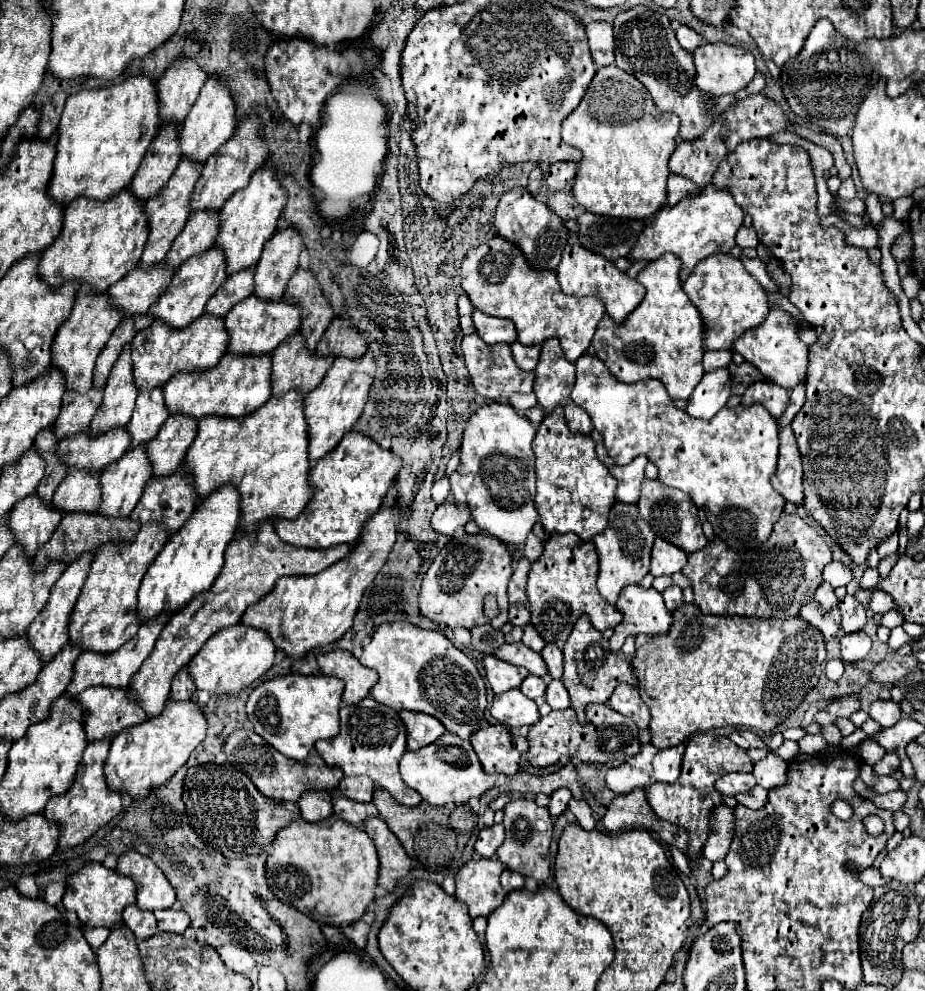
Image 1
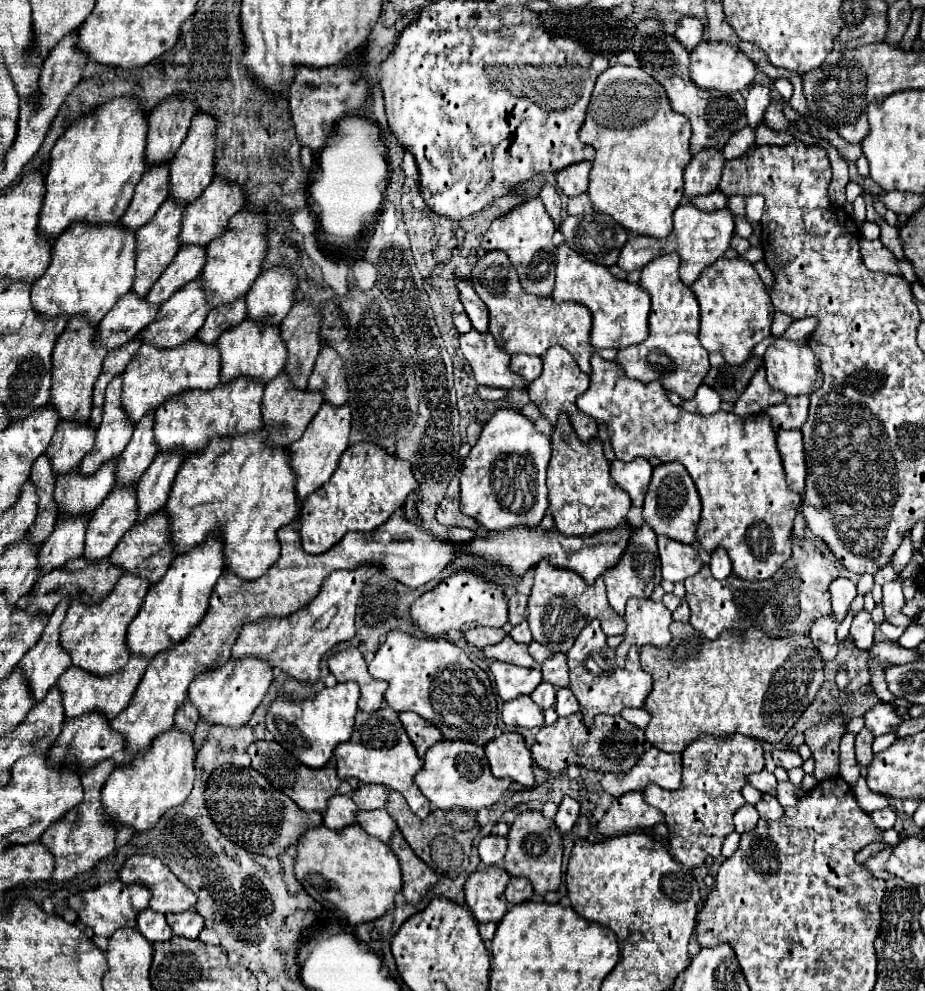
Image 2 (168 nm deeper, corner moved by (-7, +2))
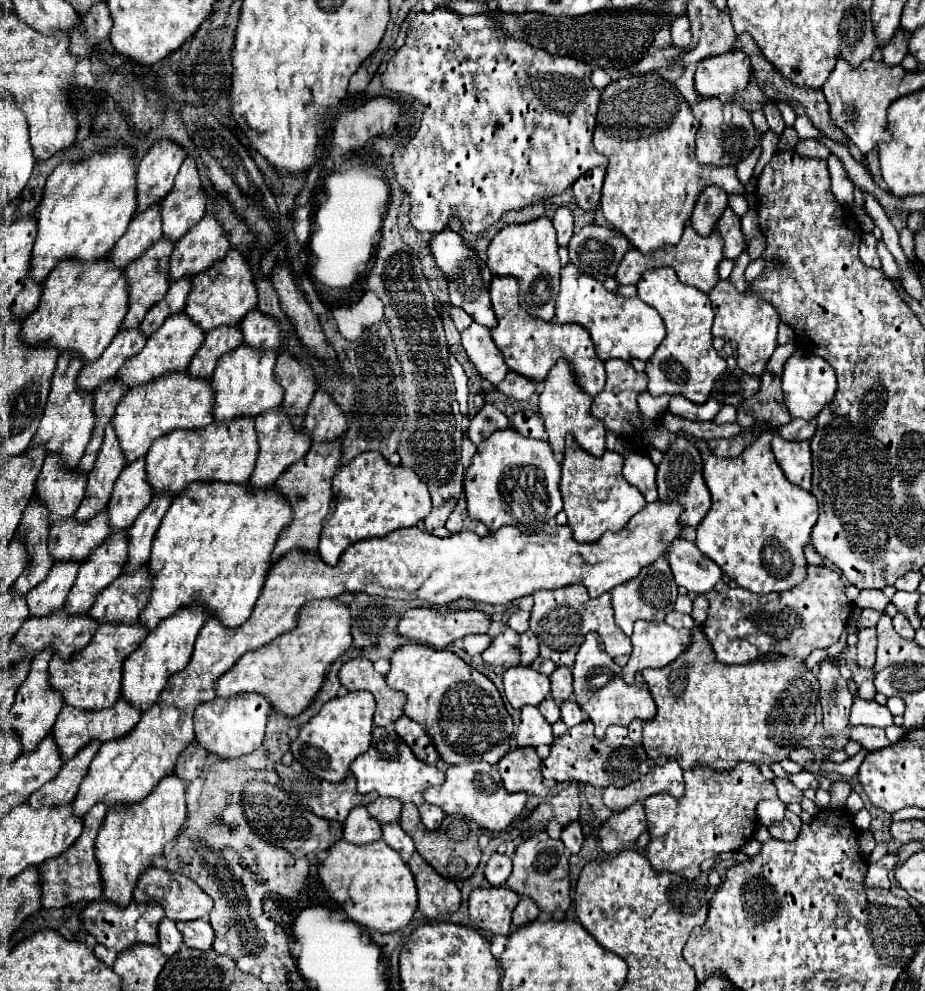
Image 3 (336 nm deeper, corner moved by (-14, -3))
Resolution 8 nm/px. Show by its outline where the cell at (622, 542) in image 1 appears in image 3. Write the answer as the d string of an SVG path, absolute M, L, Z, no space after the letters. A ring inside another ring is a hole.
M665 559L655 561L655 565L649 565L635 577L635 581L627 581L627 585L619 585L611 591L611 601L613 601L613 611L615 611L615 623L623 629L627 637L633 633L633 623L637 619L645 621L663 621L669 611L675 609L675 599L677 599L677 583L671 575L669 563Z

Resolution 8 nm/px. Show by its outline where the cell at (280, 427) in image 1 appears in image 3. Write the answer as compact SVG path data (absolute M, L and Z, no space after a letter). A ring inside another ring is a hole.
M195 485L191 493L183 493L171 501L169 511L165 513L161 527L153 539L151 557L147 561L149 573L155 575L151 583L151 597L145 609L139 613L139 623L153 631L163 619L175 615L181 607L199 603L207 609L209 617L217 617L225 627L243 625L255 607L255 601L261 593L265 577L271 569L271 545L279 537L279 529L291 521L291 509L279 501L275 489L271 493L247 493L247 485Z

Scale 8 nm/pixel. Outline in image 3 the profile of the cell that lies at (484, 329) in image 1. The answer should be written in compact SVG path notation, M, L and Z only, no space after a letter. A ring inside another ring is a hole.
M443 229L441 233L433 235L431 241L429 241L429 249L431 249L431 255L433 255L437 267L441 269L441 273L449 281L449 303L457 305L465 313L469 313L473 317L473 321L477 321L481 325L487 325L489 329L495 327L497 319L495 319L491 299L489 299L489 285L491 285L493 275L487 269L485 261L479 257L479 253L473 251L467 245L467 241L451 229Z

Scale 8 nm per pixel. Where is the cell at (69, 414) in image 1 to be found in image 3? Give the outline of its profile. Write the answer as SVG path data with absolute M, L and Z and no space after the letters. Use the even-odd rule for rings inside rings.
M45 457L43 469L35 481L35 497L49 509L49 527L75 515L75 509L85 497L85 481L87 475L75 477L75 469L71 469L71 473L59 473L59 461L55 461L55 457Z

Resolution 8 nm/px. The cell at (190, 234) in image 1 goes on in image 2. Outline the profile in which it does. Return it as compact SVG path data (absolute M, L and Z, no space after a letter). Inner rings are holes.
M194 244L180 246L172 264L164 270L164 274L150 288L146 296L148 302L154 306L160 306L164 300L168 300L168 296L172 296L172 292L176 292L180 286L194 280L202 272L204 260L206 260L204 246L194 246Z

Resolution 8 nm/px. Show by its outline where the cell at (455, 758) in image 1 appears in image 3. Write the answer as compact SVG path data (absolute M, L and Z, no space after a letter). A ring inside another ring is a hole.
M473 761L467 765L447 765L445 783L427 789L425 799L441 807L445 813L463 815L467 819L473 819L481 829L501 833L507 831L513 825L513 821L523 813L527 793L507 793L507 789L503 789L497 767L487 765L485 761Z

